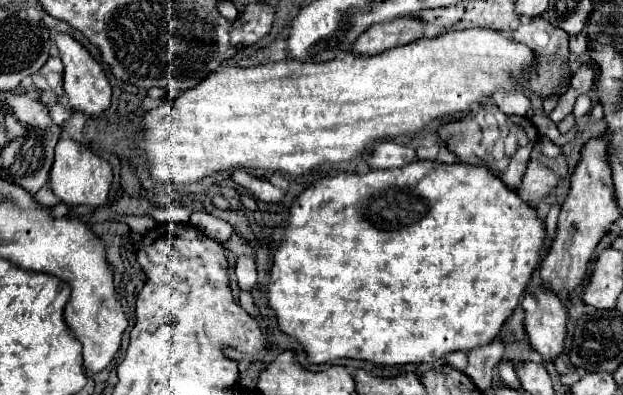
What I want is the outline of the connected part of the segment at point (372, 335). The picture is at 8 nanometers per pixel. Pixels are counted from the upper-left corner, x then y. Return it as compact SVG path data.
M415 161L415 163L409 163L405 167L399 167L399 169L371 169L367 171L365 175L351 175L351 173L337 173L337 175L329 175L329 177L323 177L319 181L315 181L313 185L309 185L305 191L301 191L297 195L297 199L291 203L289 207L289 219L283 223L283 239L281 243L277 245L277 251L273 255L273 267L271 267L271 277L269 277L269 283L267 283L267 301L269 301L269 307L275 311L275 317L277 317L277 325L283 333L287 333L289 337L295 337L305 355L307 355L307 361L309 363L317 363L317 365L323 365L323 363L331 363L333 359L361 359L361 361L369 361L377 367L393 367L393 365L407 365L407 363L435 363L439 359L443 359L447 353L453 353L453 351L471 351L475 347L481 347L481 345L487 345L495 339L495 335L499 333L501 325L505 323L505 319L513 313L513 309L519 305L519 299L533 275L533 271L539 267L539 251L545 247L543 241L545 241L545 227L543 227L543 221L539 219L537 211L529 205L525 205L521 201L521 197L511 191L497 175L493 175L485 165L467 165L467 163L453 163L453 165L445 165L445 163L435 163L435 161Z

